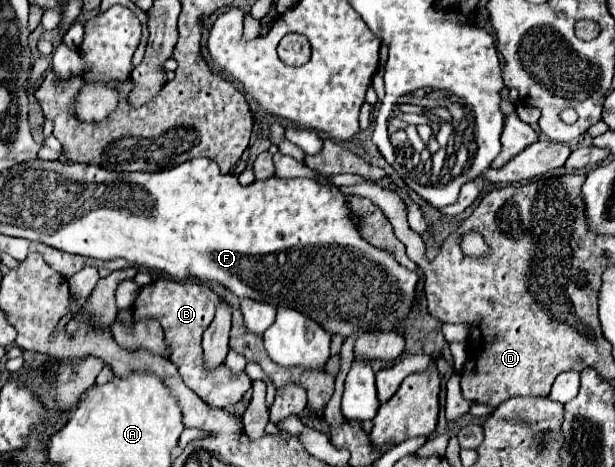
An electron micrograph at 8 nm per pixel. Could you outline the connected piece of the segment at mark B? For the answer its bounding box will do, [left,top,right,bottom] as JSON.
[134,280,250,408]

